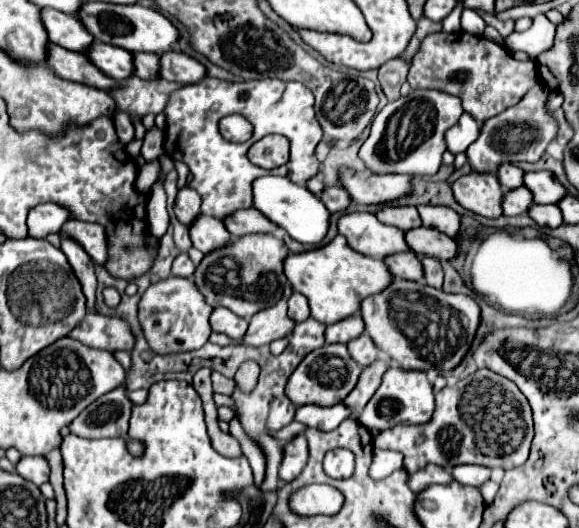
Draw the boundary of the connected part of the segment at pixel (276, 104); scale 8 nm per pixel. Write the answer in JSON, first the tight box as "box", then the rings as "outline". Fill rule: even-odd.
{"box":[164,77,322,221],"outline":[[[206,77],[196,85],[186,85],[170,93],[164,107],[166,133],[164,151],[168,157],[176,157],[188,165],[192,181],[188,187],[200,193],[202,213],[224,221],[228,215],[254,207],[252,205],[252,181],[262,175],[280,175],[306,185],[320,171],[316,159],[316,145],[322,139],[322,129],[314,113],[312,91],[298,81],[284,79],[256,79],[256,81],[224,81]],[[238,113],[254,125],[254,135],[246,143],[230,143],[222,137],[218,123],[222,117]],[[270,133],[282,133],[290,141],[290,159],[282,167],[272,171],[254,167],[246,151],[252,143]]]}

